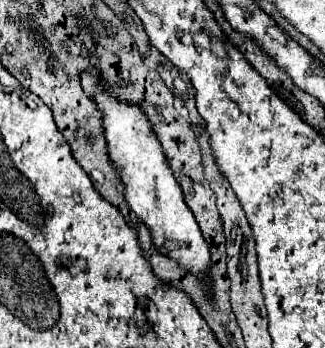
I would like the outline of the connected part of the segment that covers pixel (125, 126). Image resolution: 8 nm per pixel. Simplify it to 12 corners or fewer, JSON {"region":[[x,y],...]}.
{"region":[[81,74],[125,200],[155,246],[203,276],[209,248],[147,118]]}

